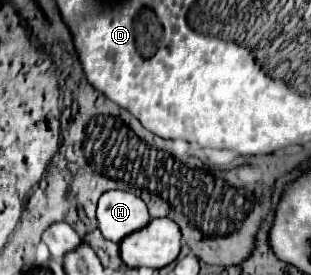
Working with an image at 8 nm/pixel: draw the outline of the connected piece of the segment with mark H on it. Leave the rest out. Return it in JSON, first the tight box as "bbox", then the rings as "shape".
{"bbox":[98,190,150,242],"shape":[[[110,190],[98,200],[98,224],[104,238],[122,242],[128,234],[148,226],[150,214],[142,198],[132,192]]]}

